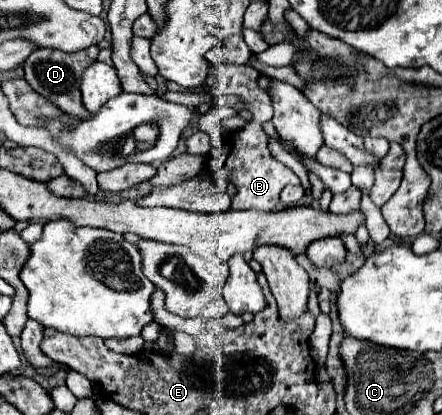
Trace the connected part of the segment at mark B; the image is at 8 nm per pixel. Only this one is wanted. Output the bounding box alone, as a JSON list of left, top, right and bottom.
[208,120,300,210]

